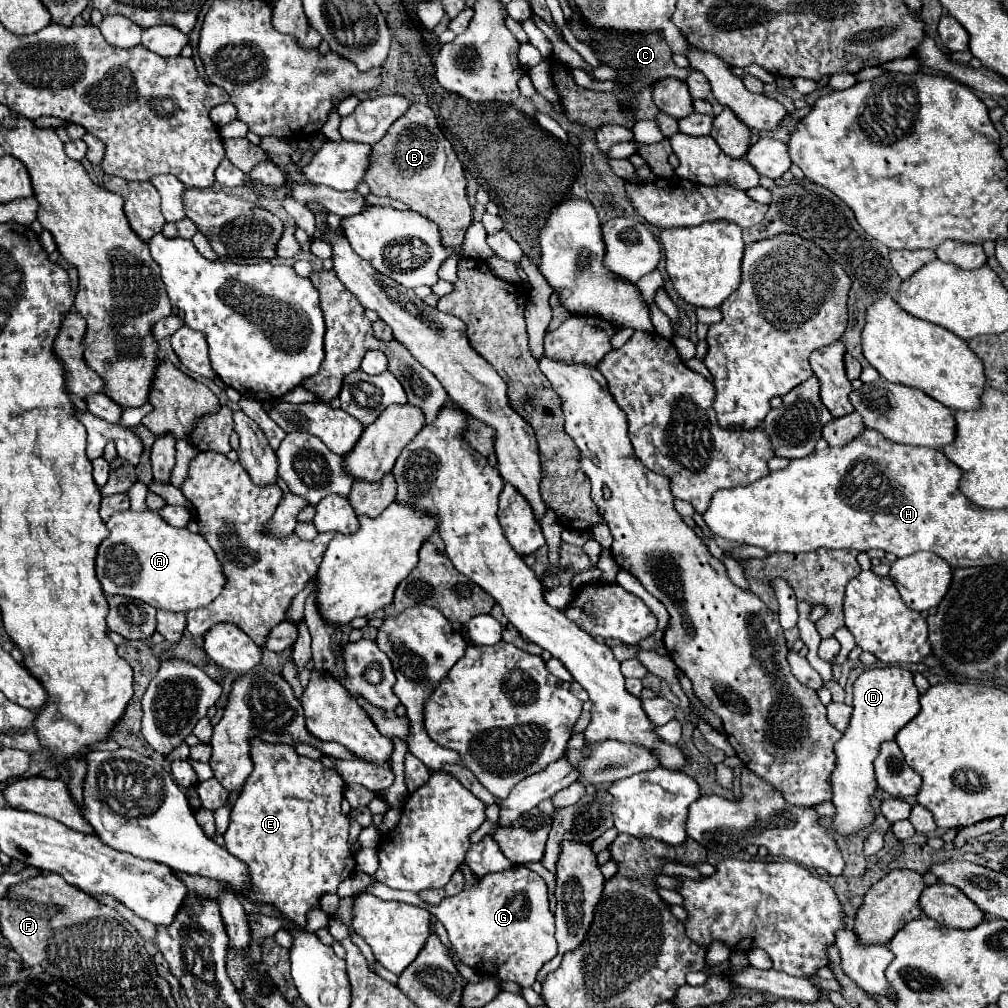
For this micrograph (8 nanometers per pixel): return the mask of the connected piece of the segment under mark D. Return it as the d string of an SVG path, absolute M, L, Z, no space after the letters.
M871 667L853 685L853 713L841 741L835 745L835 771L831 773L831 803L835 815L831 831L837 837L857 835L873 827L871 799L877 793L873 761L883 741L893 741L897 731L905 727L919 713L919 691L913 683L911 671L899 667Z

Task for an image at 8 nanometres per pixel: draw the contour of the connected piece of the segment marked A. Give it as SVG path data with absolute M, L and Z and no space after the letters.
M153 511L115 513L107 521L107 525L111 533L107 539L103 539L97 551L97 577L107 595L125 595L145 601L155 609L167 609L171 613L187 613L193 609L207 607L225 589L227 577L223 573L223 565L217 559L215 551L199 533L171 527L159 513Z

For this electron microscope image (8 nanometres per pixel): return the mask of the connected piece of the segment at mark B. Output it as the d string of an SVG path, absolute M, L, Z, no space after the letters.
M411 105L407 113L389 127L389 133L373 145L371 163L363 181L373 195L401 201L409 209L437 221L447 245L461 245L465 241L465 233L473 223L473 211L465 197L463 167L427 105Z

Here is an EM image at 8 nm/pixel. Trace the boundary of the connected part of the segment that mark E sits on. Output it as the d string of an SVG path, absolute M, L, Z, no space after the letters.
M253 737L251 741L251 761L253 761L253 773L249 775L249 781L245 783L245 789L241 791L237 803L233 805L233 811L231 811L231 823L229 823L229 829L225 833L225 849L235 855L237 859L245 861L249 865L249 875L251 875L251 883L253 883L253 897L251 901L253 903L267 903L267 905L273 905L277 911L281 911L285 917L289 917L293 923L297 925L305 925L307 921L307 911L313 909L313 907L319 907L319 895L323 893L335 893L337 891L337 885L347 879L353 871L355 871L355 859L353 859L353 853L349 849L349 817L341 811L341 799L343 799L343 789L345 789L345 781L341 779L341 775L331 769L331 767L325 767L321 761L315 761L315 759L309 759L309 757L303 757L295 751L295 745L285 745L285 743L267 743L259 737Z

